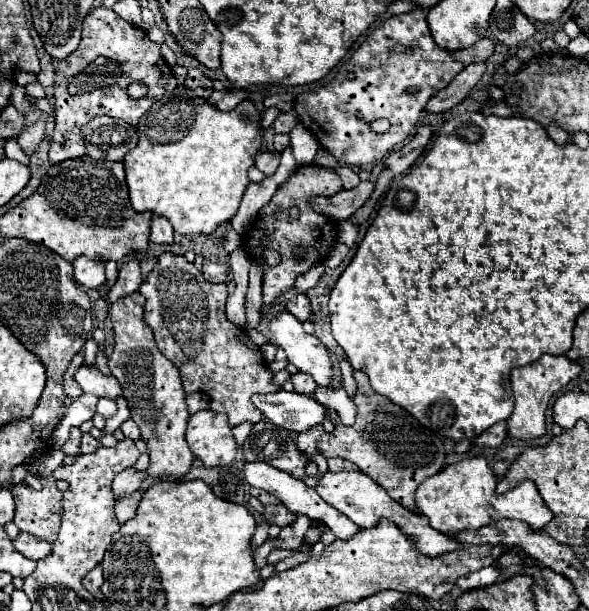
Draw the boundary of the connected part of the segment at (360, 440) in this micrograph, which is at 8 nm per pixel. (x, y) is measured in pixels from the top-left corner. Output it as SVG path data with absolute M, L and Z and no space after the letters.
M355 371L355 381L357 393L351 399L357 405L357 421L351 427L335 421L333 431L323 433L317 443L319 455L323 455L325 459L341 457L351 461L357 469L361 469L381 487L385 487L391 499L401 503L405 509L419 513L415 505L415 491L427 477L445 467L443 441L433 431L421 427L421 423L403 407L375 393L363 371Z

